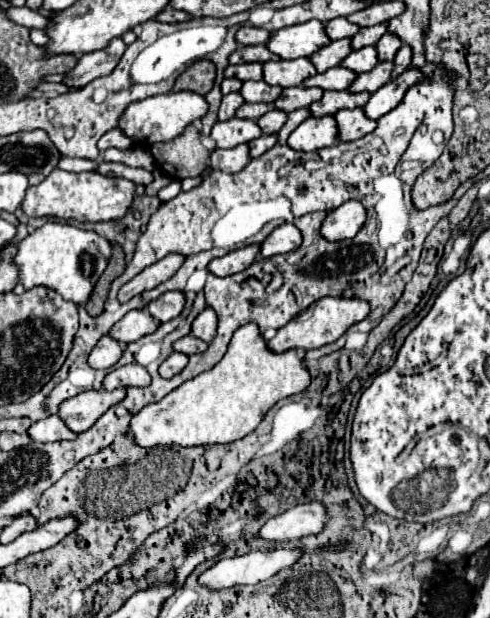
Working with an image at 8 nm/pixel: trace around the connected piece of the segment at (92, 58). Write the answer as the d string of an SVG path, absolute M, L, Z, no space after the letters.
M114 38L106 48L80 56L78 64L64 76L62 82L68 88L80 90L86 84L90 84L92 80L96 80L100 76L108 76L120 62L124 50L126 50L126 44L122 42L122 38Z

